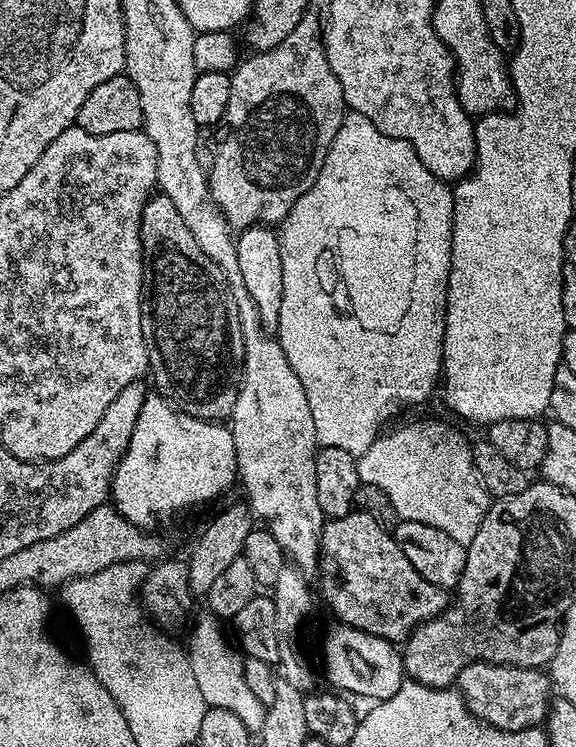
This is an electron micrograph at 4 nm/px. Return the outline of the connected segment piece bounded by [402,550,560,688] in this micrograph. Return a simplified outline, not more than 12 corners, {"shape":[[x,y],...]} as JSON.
{"shape":[[466,558],[448,624],[431,618],[403,645],[403,671],[452,688],[479,660],[541,669],[560,628],[521,636],[490,597],[506,558]]}

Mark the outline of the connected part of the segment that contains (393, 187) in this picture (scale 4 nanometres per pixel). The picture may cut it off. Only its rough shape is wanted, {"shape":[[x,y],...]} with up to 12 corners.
{"shape":[[349,111],[279,233],[317,441],[437,391],[454,192]]}

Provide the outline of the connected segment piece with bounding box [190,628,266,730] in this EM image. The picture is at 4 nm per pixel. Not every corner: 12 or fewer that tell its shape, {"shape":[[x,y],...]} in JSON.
{"shape":[[216,628],[190,651],[208,708],[264,728],[266,706],[246,686],[241,653]]}

